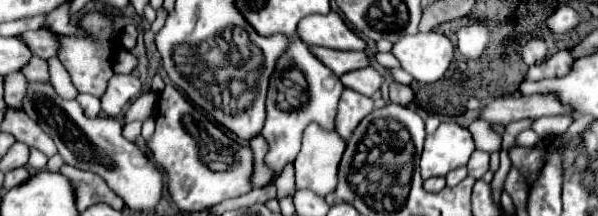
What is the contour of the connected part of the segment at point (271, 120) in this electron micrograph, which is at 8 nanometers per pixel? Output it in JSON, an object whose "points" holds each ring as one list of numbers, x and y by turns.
{"points":[[295,39,281,55,275,73,271,75,267,93,267,119,261,133,269,145,265,165,273,171,273,179,281,175,285,165,295,161,301,147,301,135,309,123,317,123,323,129,335,129,335,115,341,91,343,87,339,77,315,59,301,39]]}

